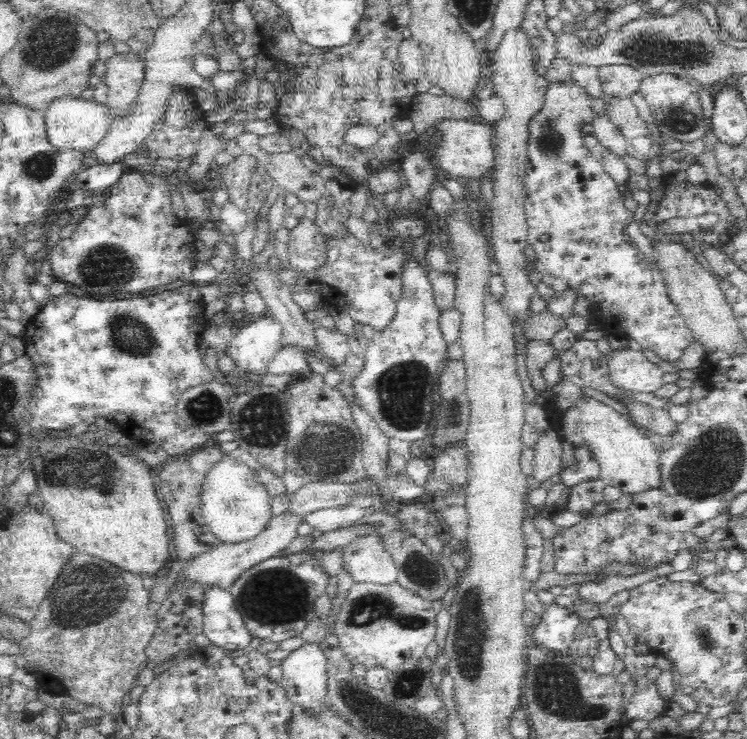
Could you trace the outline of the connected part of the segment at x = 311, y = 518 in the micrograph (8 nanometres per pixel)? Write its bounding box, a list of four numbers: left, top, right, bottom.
[304,504,366,533]

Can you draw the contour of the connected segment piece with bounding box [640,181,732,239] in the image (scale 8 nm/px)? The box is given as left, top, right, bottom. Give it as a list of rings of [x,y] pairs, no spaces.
[[[688,181],[668,182],[664,197],[658,202],[658,211],[646,222],[642,222],[640,229],[646,237],[656,234],[656,224],[662,224],[672,218],[694,218],[705,213],[714,213],[722,220],[730,220],[731,214],[727,204],[718,192],[712,188],[690,184]]]

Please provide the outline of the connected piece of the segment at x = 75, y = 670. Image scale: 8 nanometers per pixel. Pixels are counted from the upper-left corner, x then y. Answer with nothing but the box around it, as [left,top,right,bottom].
[17,550,157,716]

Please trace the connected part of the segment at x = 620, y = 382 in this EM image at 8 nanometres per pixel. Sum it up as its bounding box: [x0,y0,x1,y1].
[606,346,664,394]

